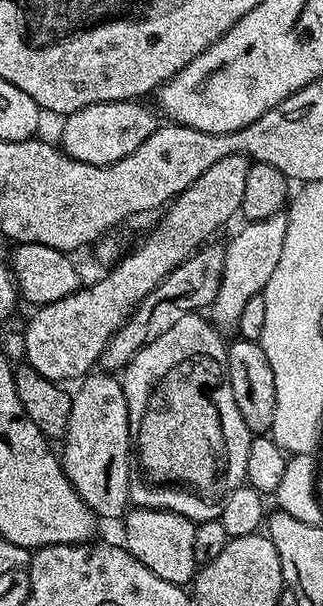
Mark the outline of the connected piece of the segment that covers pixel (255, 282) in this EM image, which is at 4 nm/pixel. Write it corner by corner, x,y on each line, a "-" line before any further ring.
282,213
266,220
246,221
242,225
235,233
234,240
225,244
226,257
220,293
216,293
216,301
208,309
210,322
219,329
236,326
246,306
261,296
268,285
268,277
272,277
276,270
276,261
280,261
280,252
284,249
284,233
288,233
288,221

